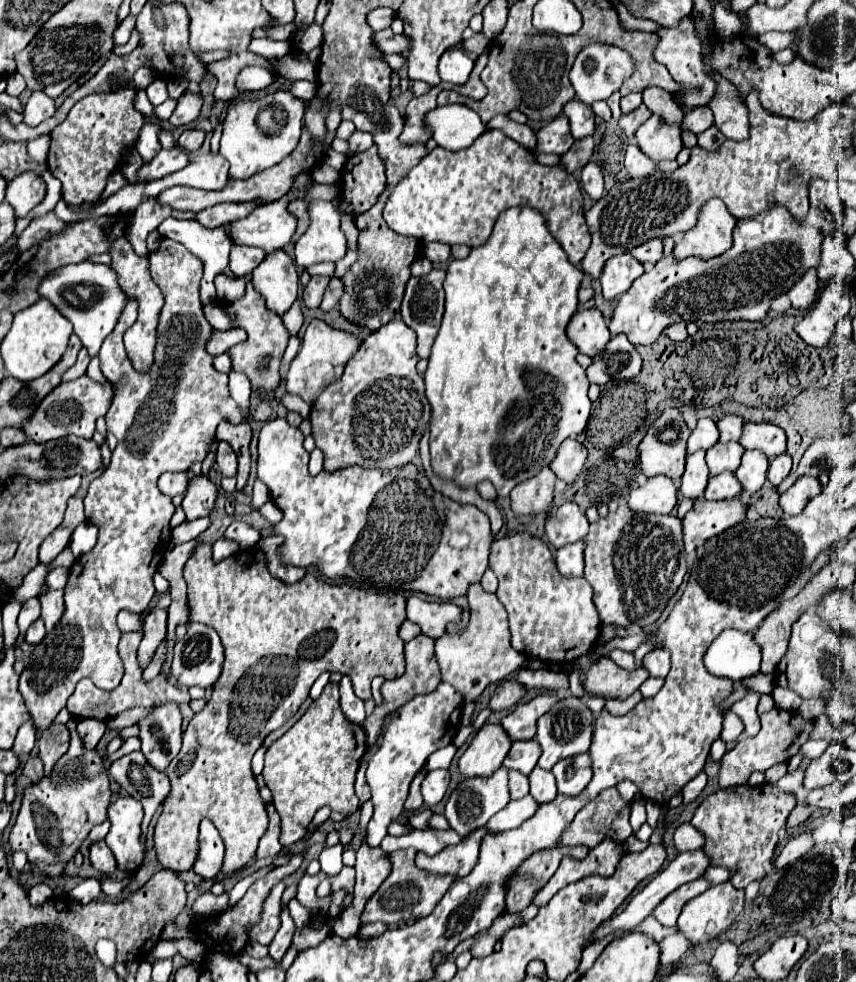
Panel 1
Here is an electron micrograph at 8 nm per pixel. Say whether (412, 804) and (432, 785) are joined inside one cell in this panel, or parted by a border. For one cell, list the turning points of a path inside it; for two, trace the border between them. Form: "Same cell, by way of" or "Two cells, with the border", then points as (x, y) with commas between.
Two cells, with the border (424, 807), (424, 798), (421, 794), (421, 784), (424, 780), (425, 774), (427, 774), (427, 771)

